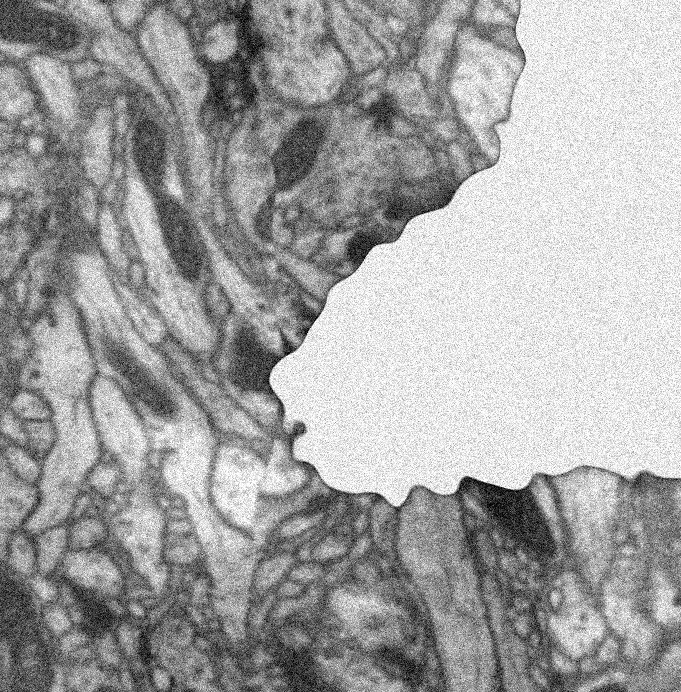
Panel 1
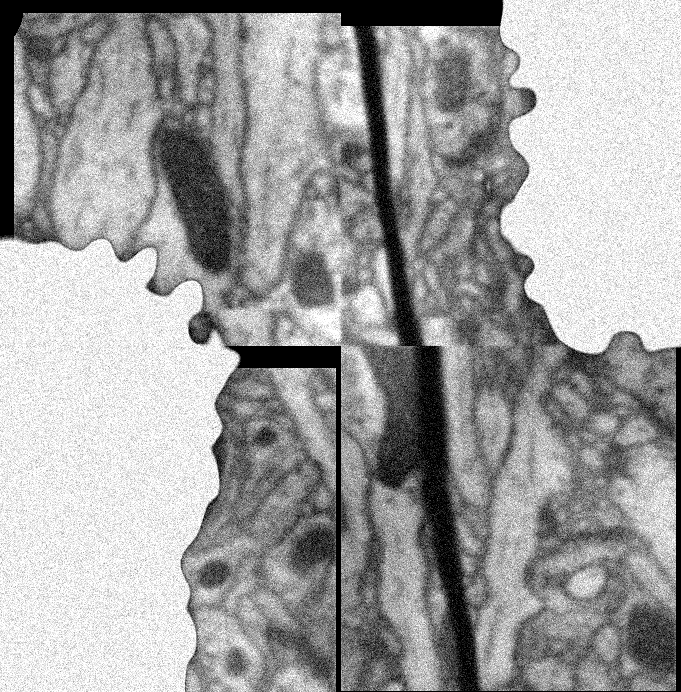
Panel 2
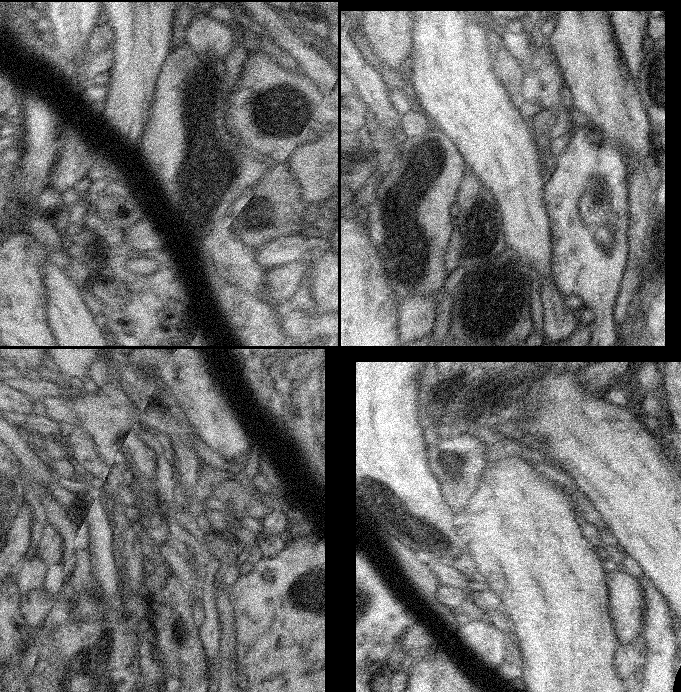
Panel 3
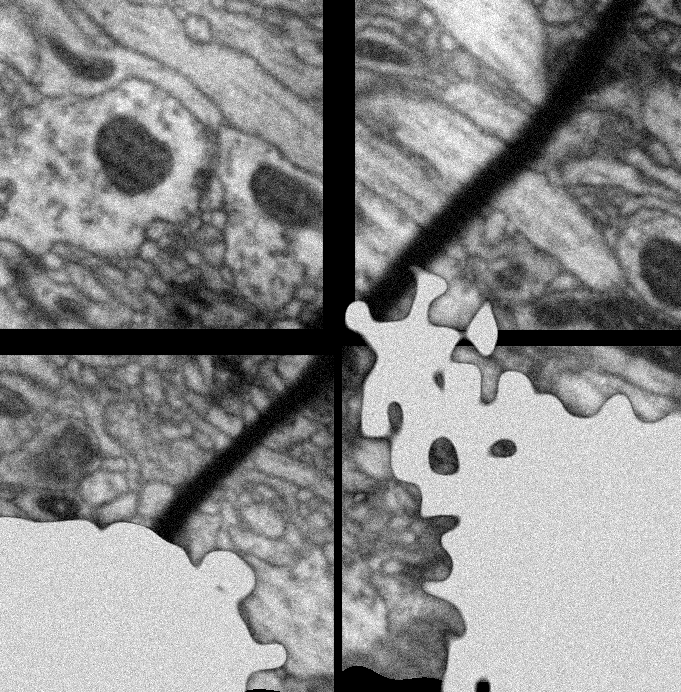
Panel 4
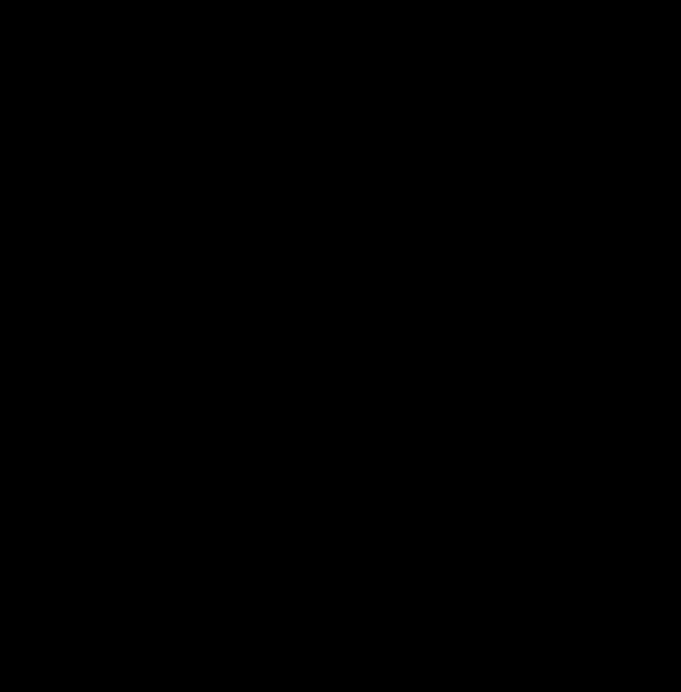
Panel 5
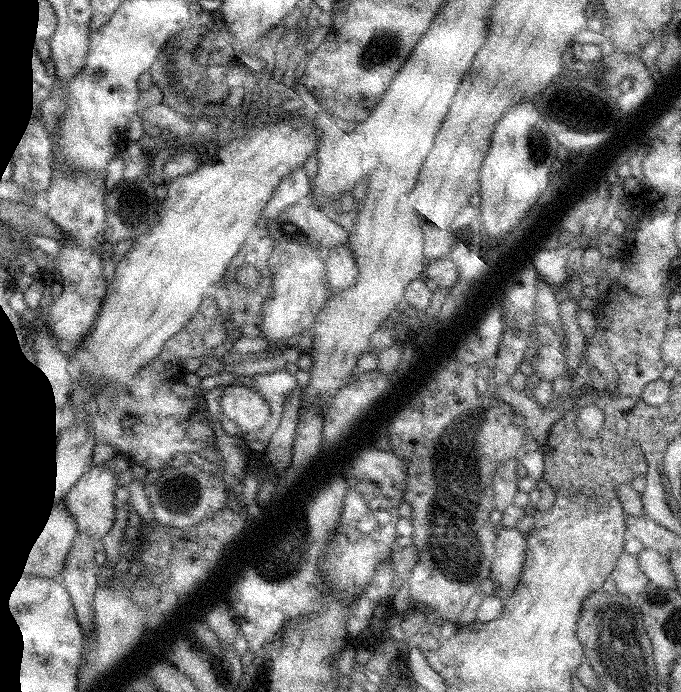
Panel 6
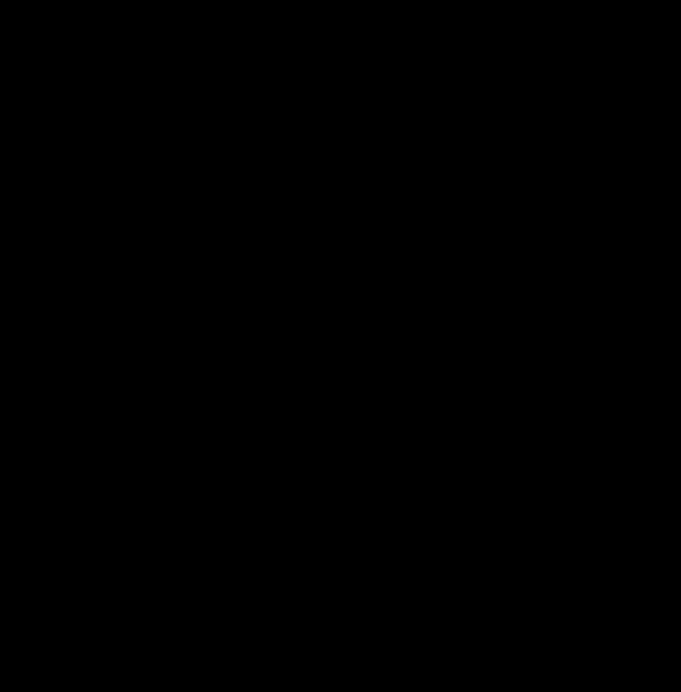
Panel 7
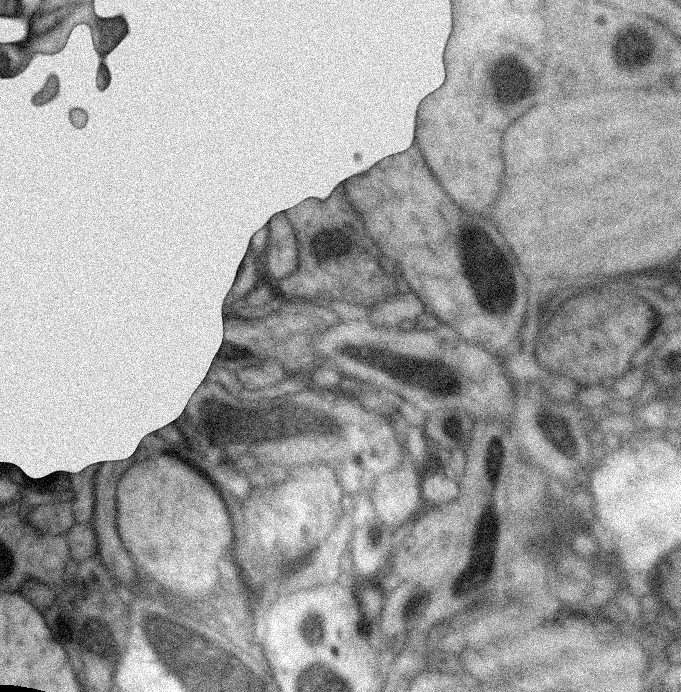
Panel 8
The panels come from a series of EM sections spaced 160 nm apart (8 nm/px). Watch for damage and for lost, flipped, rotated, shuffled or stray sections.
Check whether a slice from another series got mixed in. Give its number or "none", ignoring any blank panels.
8

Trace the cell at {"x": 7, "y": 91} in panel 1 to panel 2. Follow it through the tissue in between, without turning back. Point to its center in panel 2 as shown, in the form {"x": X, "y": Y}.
{"x": 549, "y": 681}

